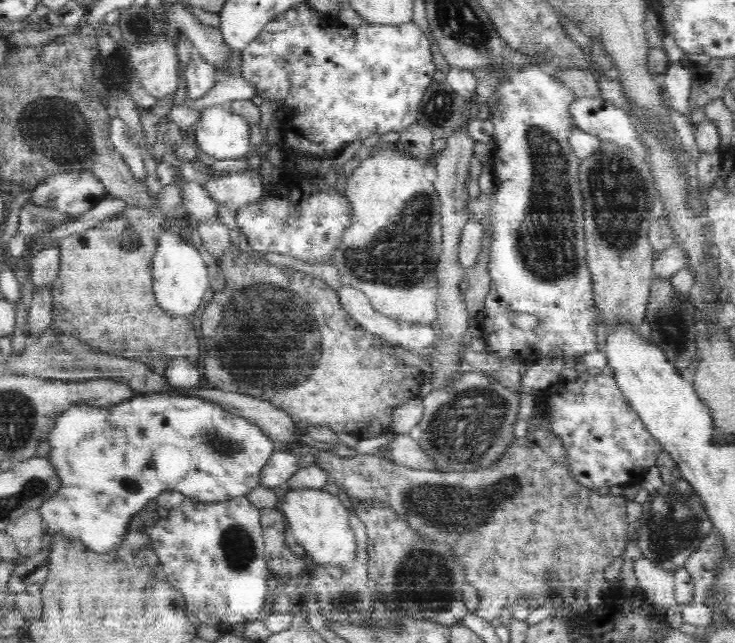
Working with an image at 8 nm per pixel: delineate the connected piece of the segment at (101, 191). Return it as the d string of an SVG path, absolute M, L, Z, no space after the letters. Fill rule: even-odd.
M57 173L32 186L28 202L34 206L54 209L73 219L102 201L105 194L105 186L90 174Z

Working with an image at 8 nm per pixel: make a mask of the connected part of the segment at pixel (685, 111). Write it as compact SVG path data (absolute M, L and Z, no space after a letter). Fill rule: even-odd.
M682 61L670 65L668 72L662 75L663 84L668 94L670 108L686 119L690 129L694 132L695 127L690 124L690 114L693 112L690 96L692 94L692 78L690 71L682 65Z

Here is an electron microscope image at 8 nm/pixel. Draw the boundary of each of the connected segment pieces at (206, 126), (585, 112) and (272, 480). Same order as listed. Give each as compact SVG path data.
M229 106L206 107L196 125L195 138L202 152L220 160L249 155L251 124Z
M575 97L568 113L576 128L643 155L644 148L632 117L613 103L601 98Z
M275 450L258 472L258 484L269 489L282 484L286 478L290 478L290 474L298 470L298 458L299 456L294 454Z

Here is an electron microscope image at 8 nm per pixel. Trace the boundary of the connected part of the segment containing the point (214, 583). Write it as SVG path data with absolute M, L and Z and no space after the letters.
M245 495L228 498L220 502L202 502L188 497L180 506L170 510L170 514L167 518L160 517L159 522L156 522L156 524L148 530L151 546L160 561L165 580L183 595L186 608L198 616L201 622L205 622L214 627L217 627L220 622L226 622L226 624L234 624L234 622L238 622L237 624L244 624L245 622L256 620L256 618L265 614L264 604L266 604L266 596L268 596L268 592L270 592L268 579L272 576L272 573L267 565L267 555L265 554L263 531L261 523L259 522L259 517L260 509L254 506Z

